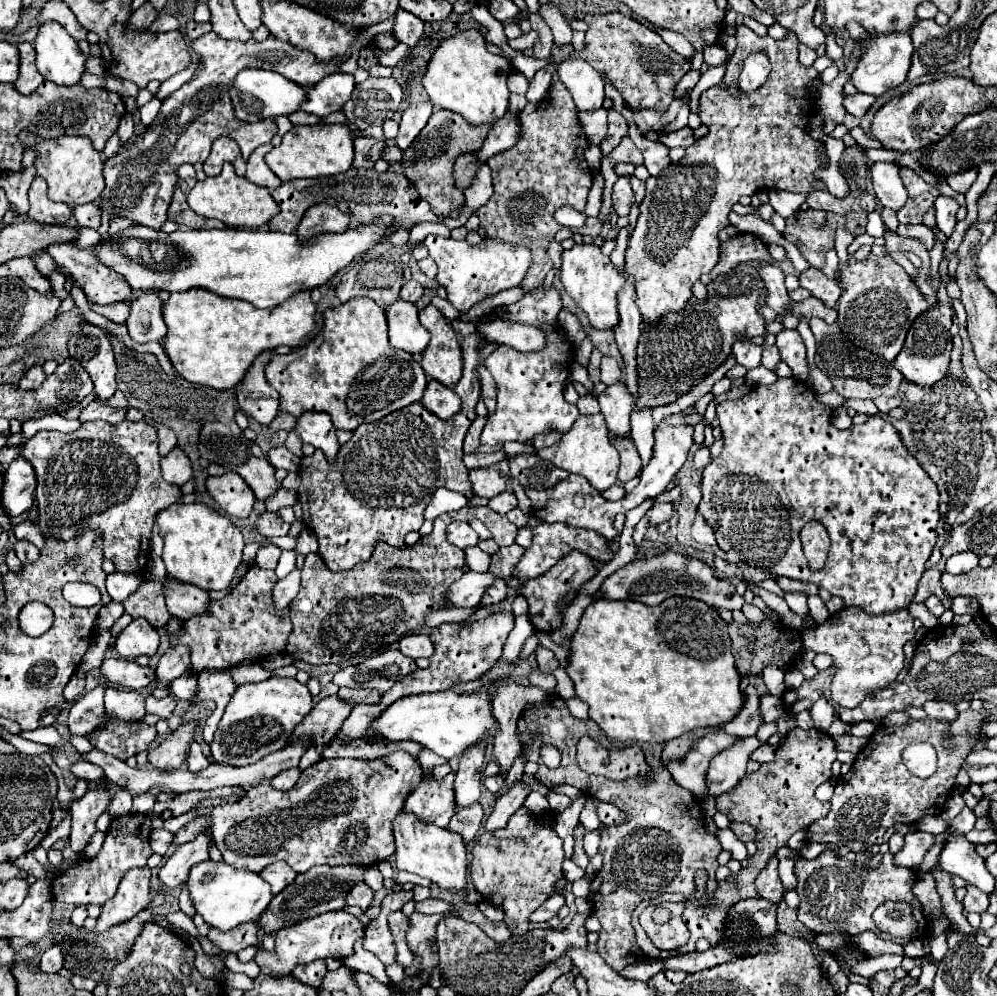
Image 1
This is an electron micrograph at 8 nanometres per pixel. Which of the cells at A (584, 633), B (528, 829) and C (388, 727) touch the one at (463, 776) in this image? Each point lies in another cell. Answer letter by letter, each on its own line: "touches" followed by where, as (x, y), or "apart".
A: apart
B: apart
C: touches (471, 746)

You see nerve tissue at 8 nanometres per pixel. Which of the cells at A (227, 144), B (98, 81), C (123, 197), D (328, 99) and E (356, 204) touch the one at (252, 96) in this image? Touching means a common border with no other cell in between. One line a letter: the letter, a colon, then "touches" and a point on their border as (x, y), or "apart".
A: apart
B: apart
C: touches (263, 69)
D: touches (304, 99)
E: apart

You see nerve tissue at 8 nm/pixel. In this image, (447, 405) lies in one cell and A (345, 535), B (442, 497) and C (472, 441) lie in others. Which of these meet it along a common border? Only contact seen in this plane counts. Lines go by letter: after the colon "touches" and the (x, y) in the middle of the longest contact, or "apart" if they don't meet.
A: touches (438, 416)
B: apart
C: apart

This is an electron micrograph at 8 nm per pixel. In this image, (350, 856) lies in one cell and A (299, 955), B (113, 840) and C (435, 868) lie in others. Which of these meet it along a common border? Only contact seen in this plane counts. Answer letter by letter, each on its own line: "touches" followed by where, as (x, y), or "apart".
A: apart
B: touches (150, 820)
C: touches (392, 832)

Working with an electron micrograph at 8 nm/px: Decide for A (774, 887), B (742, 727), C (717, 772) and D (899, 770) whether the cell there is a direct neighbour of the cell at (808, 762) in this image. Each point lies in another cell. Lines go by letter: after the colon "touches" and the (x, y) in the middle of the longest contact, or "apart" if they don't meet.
A: touches (757, 874)
B: apart
C: touches (733, 788)
D: touches (822, 817)

